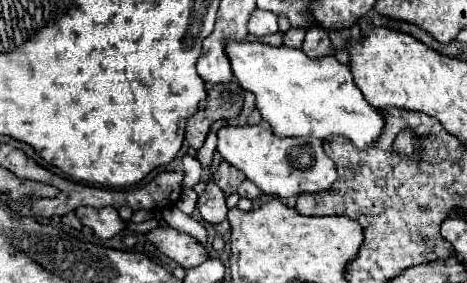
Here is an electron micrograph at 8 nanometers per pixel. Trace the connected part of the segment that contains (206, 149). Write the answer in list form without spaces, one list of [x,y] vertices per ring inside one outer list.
[[[225,119],[218,120],[211,125],[205,142],[203,146],[198,150],[197,155],[197,159],[203,168],[209,168],[211,165],[213,154],[217,147],[216,133],[220,128],[226,125],[227,124]]]

